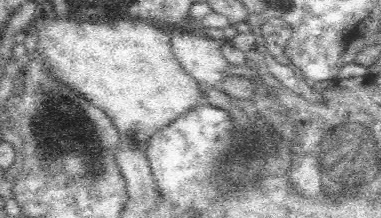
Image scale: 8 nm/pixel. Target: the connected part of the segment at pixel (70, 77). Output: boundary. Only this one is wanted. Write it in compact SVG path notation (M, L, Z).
M41 17L29 27L29 33L39 35L39 57L49 65L51 73L65 83L67 87L73 87L75 91L83 93L93 105L101 107L107 117L111 117L113 125L119 129L119 133L127 133L129 139L135 139L135 143L147 143L153 135L159 133L165 125L187 113L189 109L195 109L203 101L201 85L183 69L183 65L177 61L177 55L173 53L171 45L171 31L163 29L161 25L153 23L151 19L119 19L113 23L105 21L75 21L73 17L55 17L47 19Z

